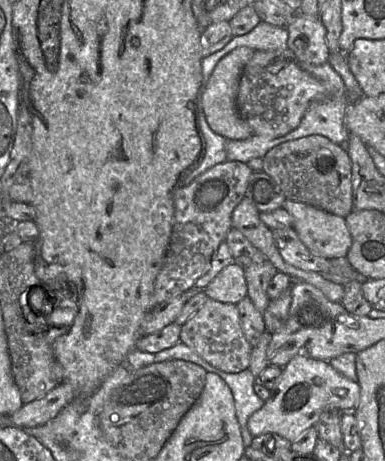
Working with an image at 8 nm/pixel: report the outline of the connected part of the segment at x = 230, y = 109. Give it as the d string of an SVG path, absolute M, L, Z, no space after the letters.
M241 46L222 57L215 65L202 94L202 110L213 132L230 140L244 140L253 135L252 129L240 115L236 95L243 68L255 50Z

